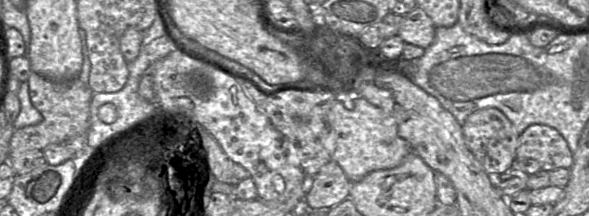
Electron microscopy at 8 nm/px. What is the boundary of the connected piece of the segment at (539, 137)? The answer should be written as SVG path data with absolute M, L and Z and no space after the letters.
M532 124L519 135L516 158L535 159L545 171L570 169L573 164L573 153L566 140L556 129L544 124Z

